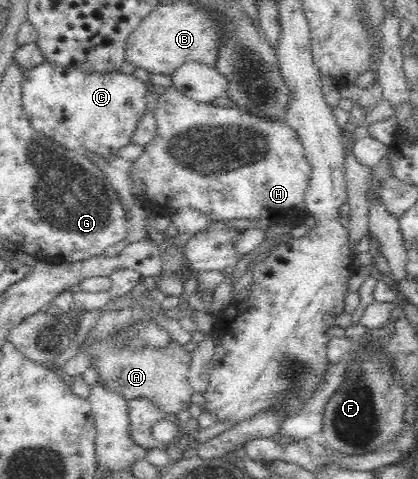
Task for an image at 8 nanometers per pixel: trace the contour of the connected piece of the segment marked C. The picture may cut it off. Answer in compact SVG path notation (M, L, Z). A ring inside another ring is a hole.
M46 60L43 64L35 65L24 72L22 105L31 128L39 134L50 138L61 148L82 154L91 152L91 154L97 154L99 158L105 158L106 162L110 162L111 158L119 157L121 148L132 143L133 132L137 130L147 108L145 98L147 91L144 82L121 71L86 73L78 68L64 67Z

